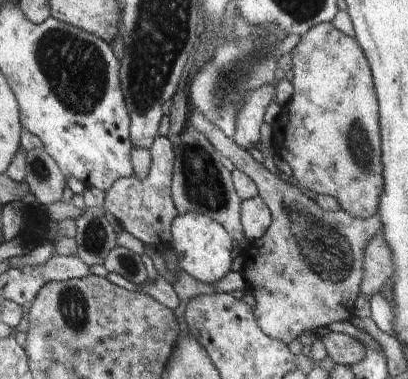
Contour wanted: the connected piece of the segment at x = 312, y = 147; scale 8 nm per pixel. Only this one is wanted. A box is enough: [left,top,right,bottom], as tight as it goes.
[272,23,383,219]

